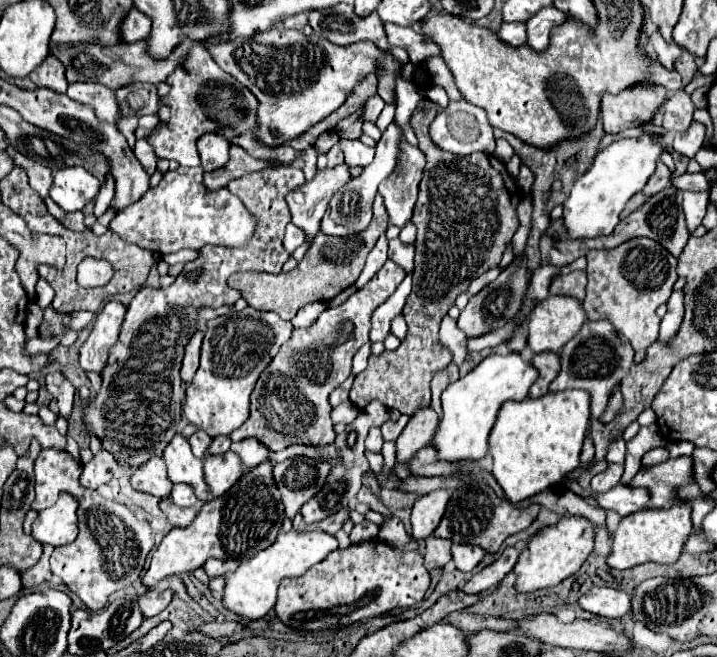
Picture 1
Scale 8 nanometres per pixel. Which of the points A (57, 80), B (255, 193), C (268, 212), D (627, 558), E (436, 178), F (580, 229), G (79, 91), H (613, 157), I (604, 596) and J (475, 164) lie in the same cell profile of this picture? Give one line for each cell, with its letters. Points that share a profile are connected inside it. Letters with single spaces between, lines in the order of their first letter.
A
B C
D
E J
F H
G
I

